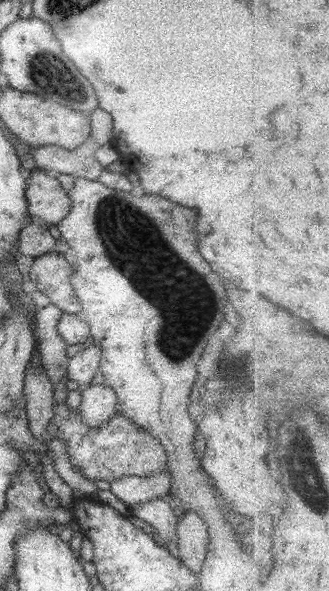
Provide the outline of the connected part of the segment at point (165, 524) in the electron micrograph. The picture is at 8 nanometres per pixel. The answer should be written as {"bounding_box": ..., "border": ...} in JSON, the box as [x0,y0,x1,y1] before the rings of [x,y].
{"bounding_box":[128,498,179,553],"border":[[[154,498],[149,502],[133,504],[128,516],[143,520],[154,530],[154,541],[171,553],[176,552],[176,524],[179,516],[175,514],[171,502],[164,498]]]}

